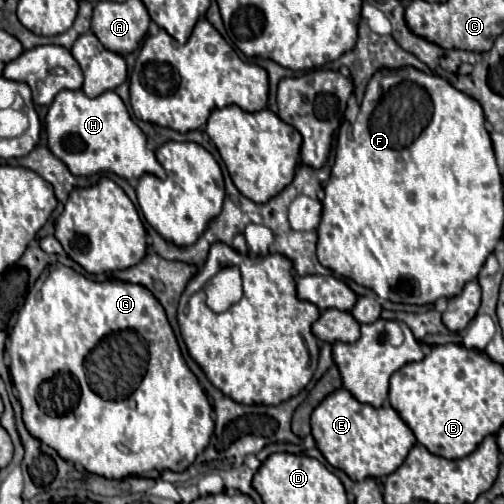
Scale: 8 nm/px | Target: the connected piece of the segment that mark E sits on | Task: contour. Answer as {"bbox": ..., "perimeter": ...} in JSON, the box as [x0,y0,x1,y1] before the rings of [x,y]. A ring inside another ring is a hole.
{"bbox":[312,388,416,480],"perimeter":[[[340,388],[326,396],[312,412],[312,436],[324,458],[354,480],[382,478],[392,474],[416,444],[412,430],[392,406],[372,408],[358,402],[348,390]]]}

